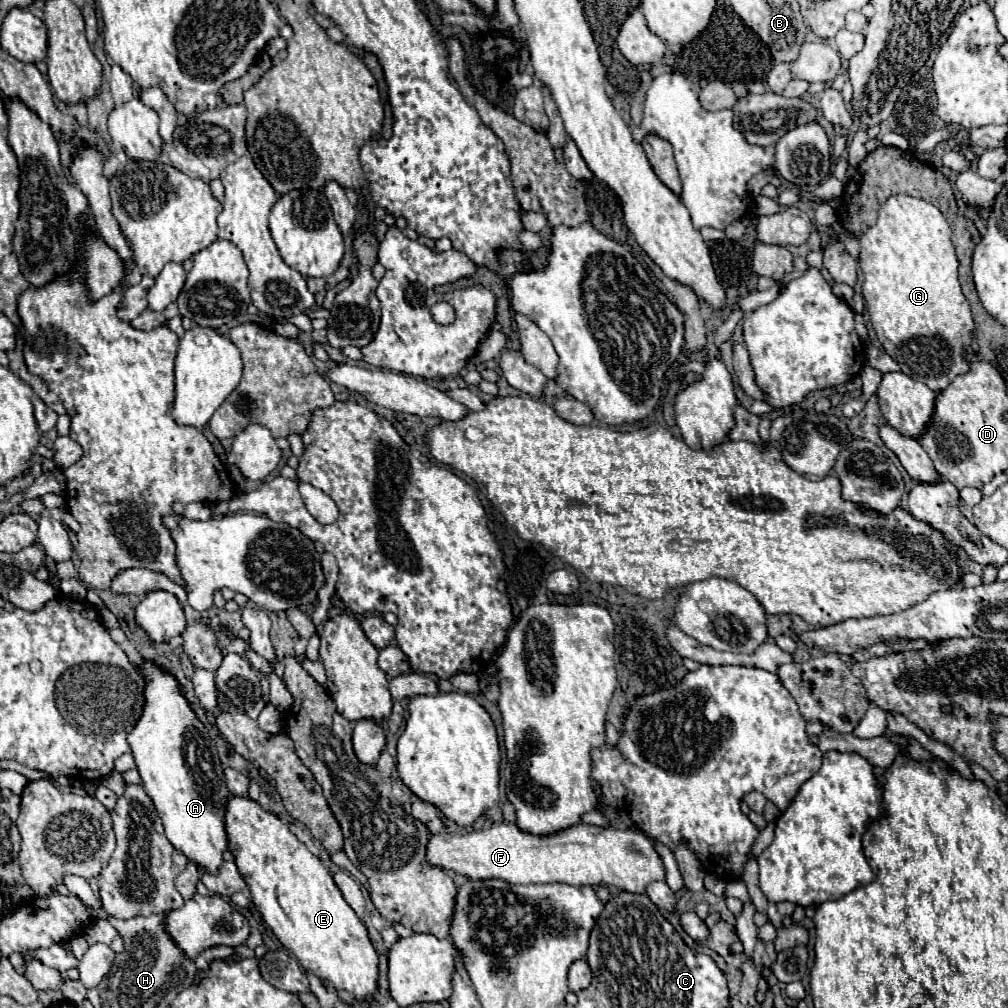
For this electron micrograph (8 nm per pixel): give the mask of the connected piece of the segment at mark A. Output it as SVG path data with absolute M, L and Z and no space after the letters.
M144 662L140 672L148 680L148 688L144 690L146 704L142 718L128 736L128 744L136 758L144 790L154 802L170 844L208 874L218 874L222 854L228 848L224 812L232 796L224 784L218 752L210 742L208 730L180 694L176 678L150 662Z

